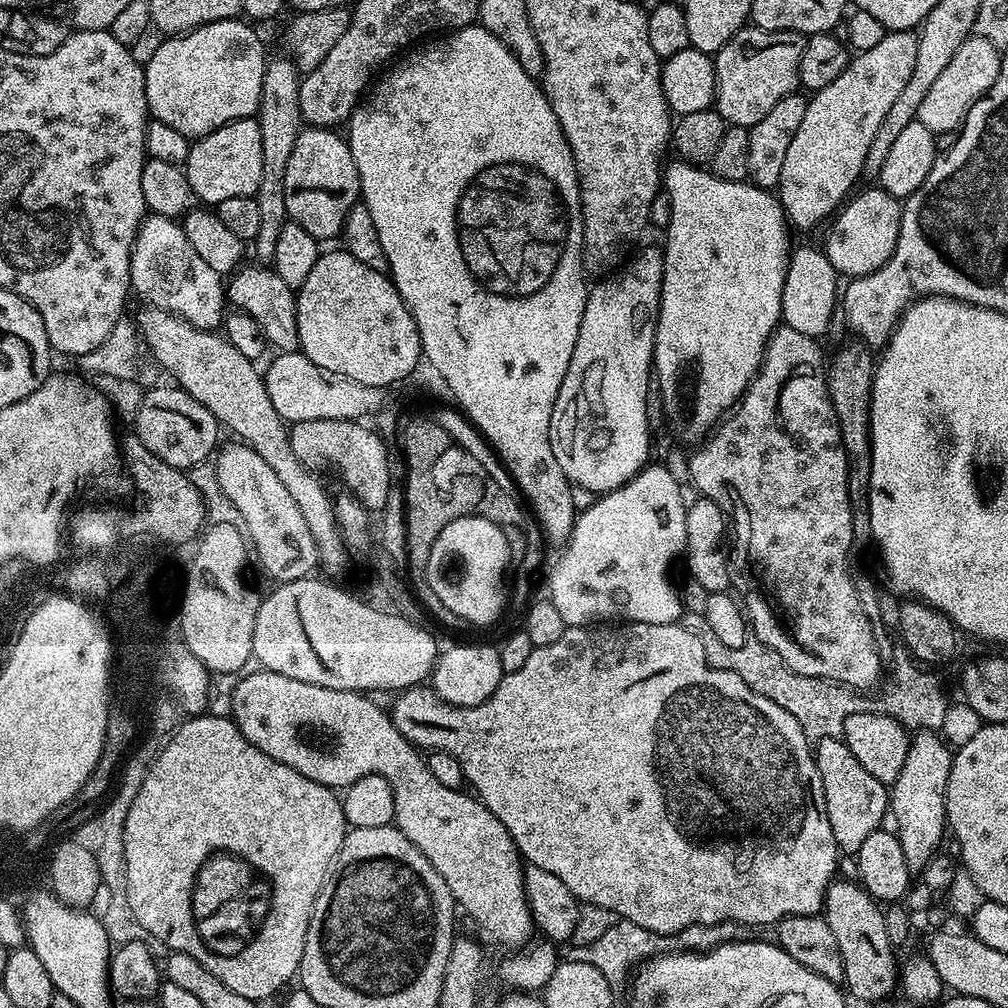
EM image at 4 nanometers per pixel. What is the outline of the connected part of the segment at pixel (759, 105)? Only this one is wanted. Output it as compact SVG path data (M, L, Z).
M745 26L715 53L716 98L714 108L728 126L750 129L782 98L793 95L800 83L798 66L805 37L799 32L771 32Z

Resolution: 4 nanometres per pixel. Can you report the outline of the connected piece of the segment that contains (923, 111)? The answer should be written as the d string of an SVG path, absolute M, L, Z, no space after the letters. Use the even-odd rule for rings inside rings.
M975 34L969 36L966 42L962 42L962 46L958 46L958 54L950 58L946 70L938 74L934 86L926 90L926 98L922 98L922 106L918 106L916 119L922 122L922 126L926 126L926 130L934 134L955 133L964 123L966 114L970 114L974 102L981 100L990 90L990 86L994 86L998 78L1001 55L1001 49L986 42L986 38Z

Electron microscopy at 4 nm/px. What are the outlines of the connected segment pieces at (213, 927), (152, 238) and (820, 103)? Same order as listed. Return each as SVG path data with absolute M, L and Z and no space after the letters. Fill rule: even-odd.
M193 715L181 728L177 727L173 731L168 738L168 745L160 751L158 758L150 766L138 794L134 794L134 802L130 802L130 814L126 814L124 827L126 898L138 926L146 930L148 937L158 938L158 942L162 942L171 951L198 958L198 962L202 962L202 966L206 966L206 970L210 970L210 974L214 974L214 978L218 978L222 986L230 986L234 994L263 1002L283 984L288 984L291 980L293 983L294 977L299 973L314 902L344 841L344 805L333 789L298 774L298 770L270 758L270 754L262 754L262 750L251 744L227 715L208 715Z
M149 215L141 223L132 248L131 291L144 299L145 305L181 316L199 328L216 330L226 315L226 284L205 259L191 246L183 223L164 216Z
M912 30L885 31L878 46L855 53L848 61L848 68L830 86L811 93L798 134L794 134L794 142L786 149L778 185L780 205L793 229L812 228L824 219L827 221L857 187L856 179L864 176L870 142L874 142L882 118L886 118L890 105L897 100L914 70L914 57L918 55L916 37Z

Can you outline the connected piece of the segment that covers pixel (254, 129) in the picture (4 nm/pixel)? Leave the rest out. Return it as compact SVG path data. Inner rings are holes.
M259 119L235 120L199 137L189 147L188 160L182 167L197 201L205 205L215 206L226 202L226 198L255 196L262 182L262 130Z

